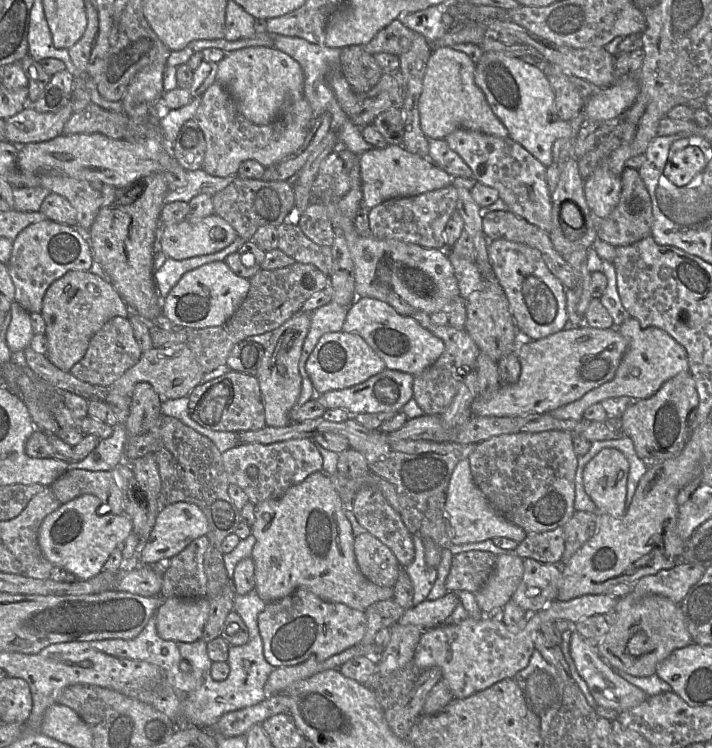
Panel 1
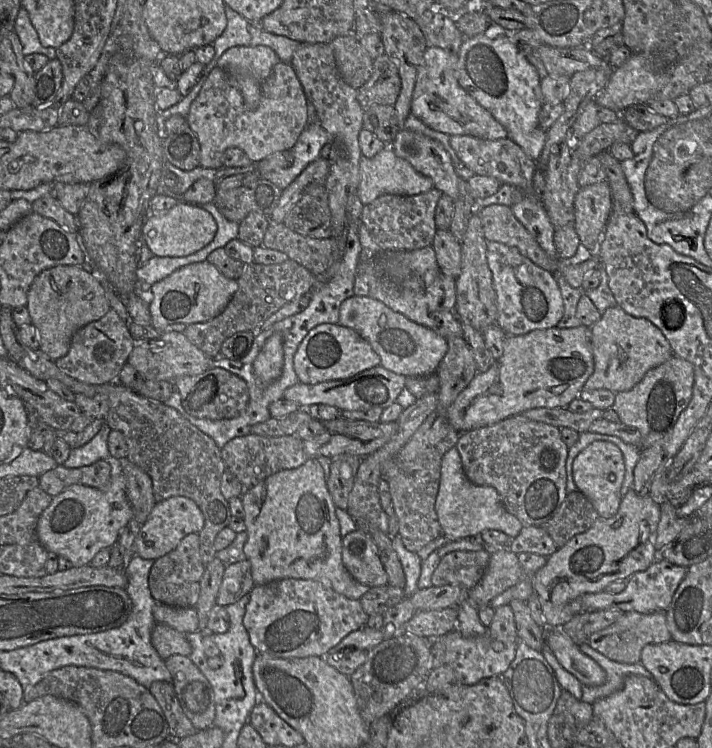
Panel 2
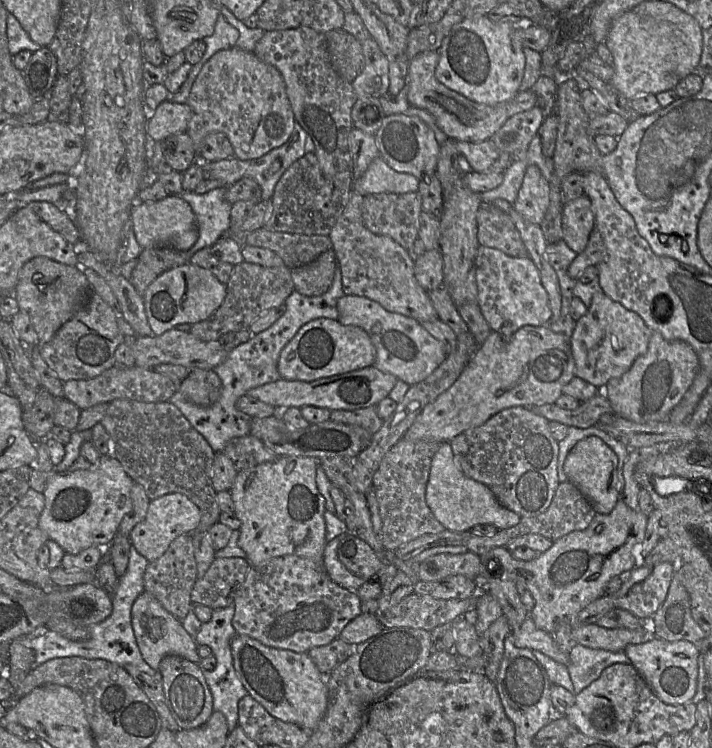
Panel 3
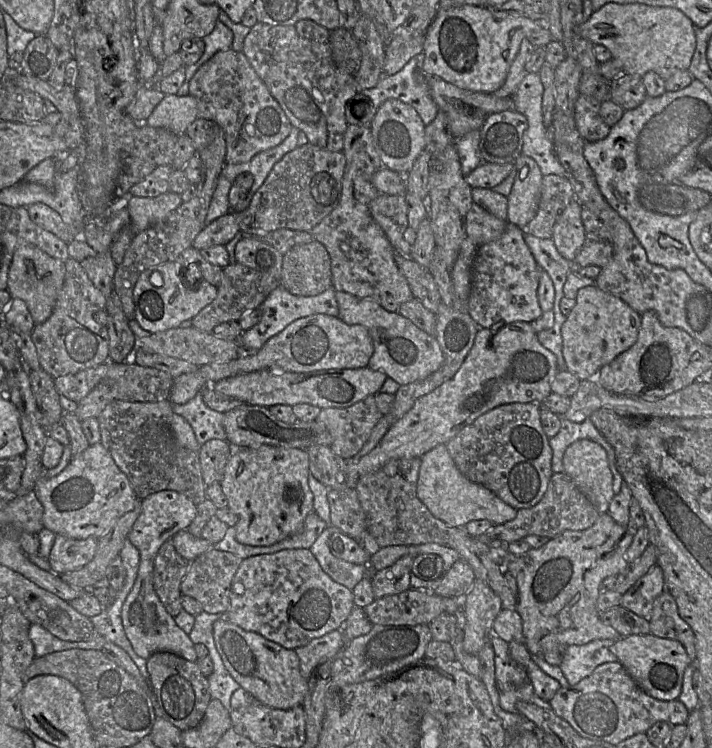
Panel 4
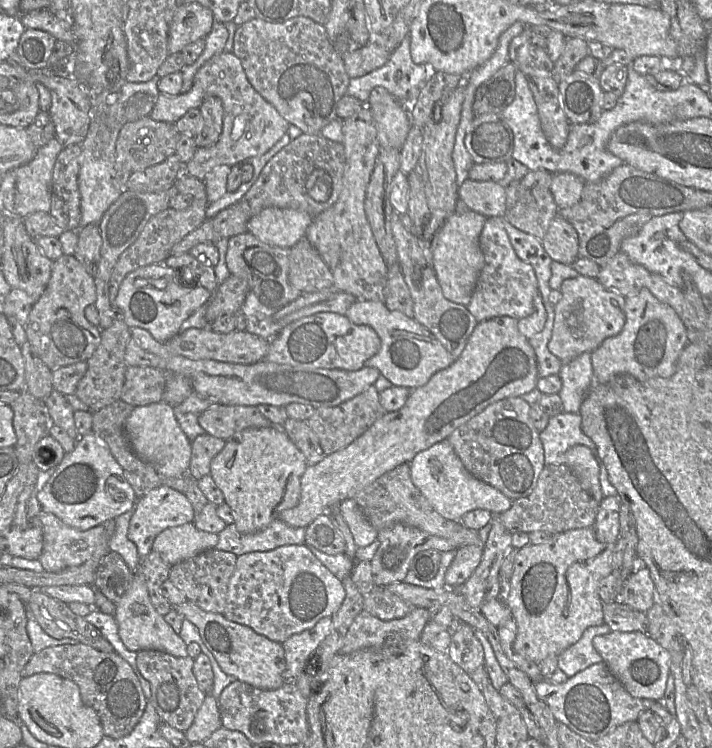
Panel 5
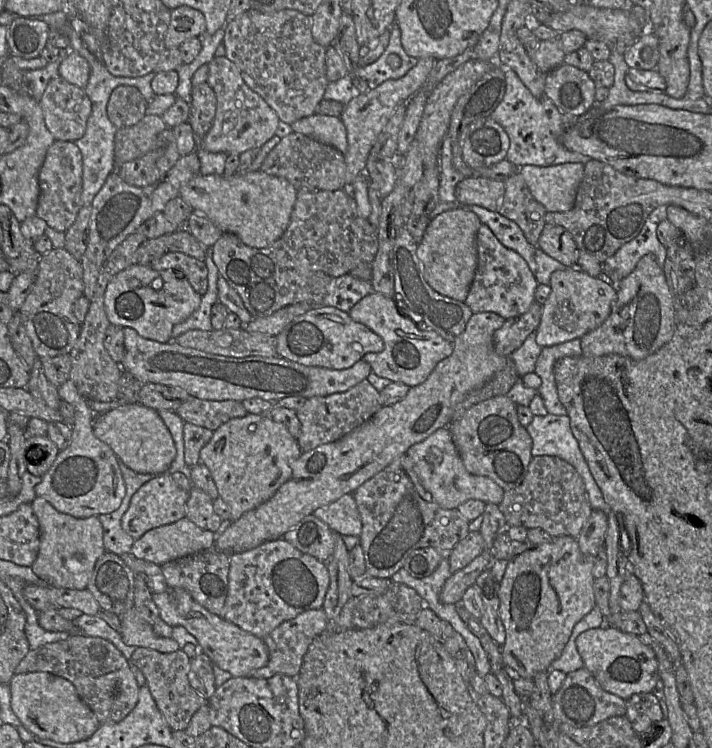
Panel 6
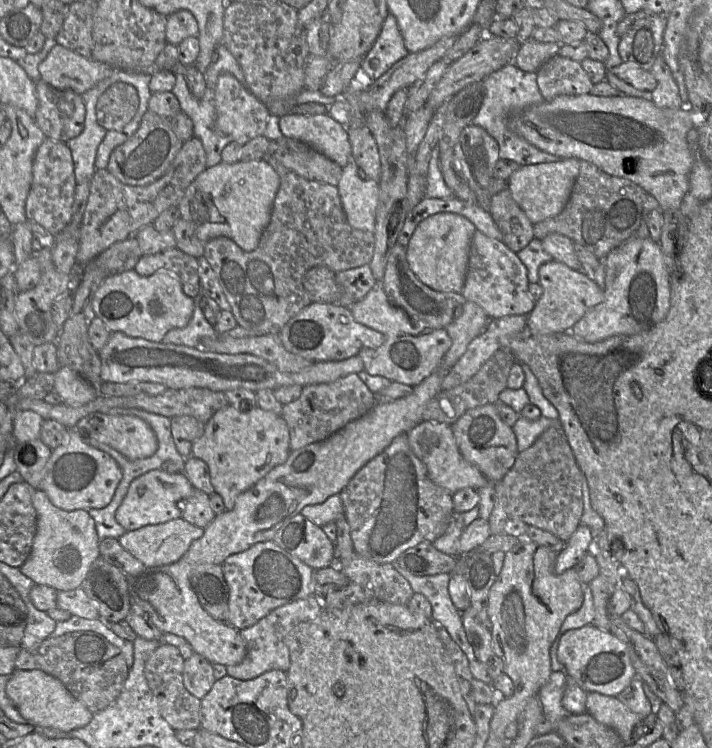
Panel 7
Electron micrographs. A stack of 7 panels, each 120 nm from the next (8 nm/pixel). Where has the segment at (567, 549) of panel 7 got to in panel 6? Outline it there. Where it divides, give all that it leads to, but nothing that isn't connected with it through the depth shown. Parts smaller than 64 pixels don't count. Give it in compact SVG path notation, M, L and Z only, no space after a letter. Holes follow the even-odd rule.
M593 510L576 538L580 551L585 555L599 554L603 550L607 528L608 516L601 510Z

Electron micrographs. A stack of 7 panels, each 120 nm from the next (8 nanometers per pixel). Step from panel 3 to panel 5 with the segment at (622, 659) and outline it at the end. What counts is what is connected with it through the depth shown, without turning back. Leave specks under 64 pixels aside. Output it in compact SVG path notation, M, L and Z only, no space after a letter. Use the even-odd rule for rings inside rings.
M606 623L586 628L576 643L558 655L558 668L570 678L593 664L603 662L603 658L593 646L593 639L611 631Z

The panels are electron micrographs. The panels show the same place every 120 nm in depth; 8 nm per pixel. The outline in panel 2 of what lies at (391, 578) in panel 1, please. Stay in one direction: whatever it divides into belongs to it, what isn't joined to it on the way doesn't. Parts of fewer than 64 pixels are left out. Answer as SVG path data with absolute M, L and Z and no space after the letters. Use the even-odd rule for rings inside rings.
M361 530L342 537L342 562L357 582L370 588L389 582L377 545L371 536Z

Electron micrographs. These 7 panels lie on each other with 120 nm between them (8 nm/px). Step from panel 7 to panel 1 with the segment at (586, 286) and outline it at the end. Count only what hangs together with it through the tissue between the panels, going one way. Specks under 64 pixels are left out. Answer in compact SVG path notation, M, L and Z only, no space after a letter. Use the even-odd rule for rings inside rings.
M628 318L617 331L627 342L625 353L612 380L589 391L580 399L549 412L560 420L582 420L584 411L591 405L615 397L647 399L655 394L669 379L680 372L689 371L686 350L664 330L656 327L642 328L634 318Z

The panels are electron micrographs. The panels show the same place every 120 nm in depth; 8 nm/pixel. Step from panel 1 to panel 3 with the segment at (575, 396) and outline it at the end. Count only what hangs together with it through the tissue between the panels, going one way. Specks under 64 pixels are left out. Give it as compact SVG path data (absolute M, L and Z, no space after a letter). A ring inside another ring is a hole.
M526 325L512 336L497 331L479 345L454 384L432 403L425 406L402 439L449 442L466 430L481 426L498 412L516 406L533 407L553 404L563 394L562 388L575 377L575 361L570 340L547 325Z

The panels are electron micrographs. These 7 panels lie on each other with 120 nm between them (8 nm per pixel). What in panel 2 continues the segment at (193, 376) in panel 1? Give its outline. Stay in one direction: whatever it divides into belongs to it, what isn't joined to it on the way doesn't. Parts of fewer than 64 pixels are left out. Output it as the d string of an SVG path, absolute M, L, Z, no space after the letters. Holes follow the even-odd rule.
M167 331L156 339L136 341L128 362L145 379L169 381L175 386L175 380L179 377L201 374L210 369L213 360L196 347L184 332Z

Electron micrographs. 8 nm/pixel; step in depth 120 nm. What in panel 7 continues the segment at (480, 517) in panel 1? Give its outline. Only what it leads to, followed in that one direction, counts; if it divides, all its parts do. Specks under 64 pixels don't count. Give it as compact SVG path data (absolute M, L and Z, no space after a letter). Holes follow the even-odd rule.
M422 421L406 434L411 450L426 466L431 481L451 494L463 488L479 490L492 484L477 467L461 455L451 425L434 421Z

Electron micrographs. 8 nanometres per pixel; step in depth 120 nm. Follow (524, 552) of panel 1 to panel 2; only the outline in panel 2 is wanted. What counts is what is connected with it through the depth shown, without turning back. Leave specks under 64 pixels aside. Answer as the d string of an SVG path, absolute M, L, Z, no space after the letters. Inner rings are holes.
M523 526L520 533L510 540L508 548L516 554L529 552L547 558L558 549L547 531L535 526Z

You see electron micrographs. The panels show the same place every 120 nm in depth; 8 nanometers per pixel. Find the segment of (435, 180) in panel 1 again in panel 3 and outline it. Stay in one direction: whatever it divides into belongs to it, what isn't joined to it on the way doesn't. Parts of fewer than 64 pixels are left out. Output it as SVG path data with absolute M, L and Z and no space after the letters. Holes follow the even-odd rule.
M378 156L366 172L354 181L354 189L363 196L379 193L418 192L420 180L412 174L398 172Z

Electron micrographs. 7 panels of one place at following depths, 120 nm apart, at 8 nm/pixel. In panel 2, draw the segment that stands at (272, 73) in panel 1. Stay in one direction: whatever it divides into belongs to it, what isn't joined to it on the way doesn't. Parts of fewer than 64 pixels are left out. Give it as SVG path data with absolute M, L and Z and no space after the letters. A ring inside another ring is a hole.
M234 46L226 50L216 66L227 71L237 83L248 109L254 110L261 100L261 85L280 62L267 46Z

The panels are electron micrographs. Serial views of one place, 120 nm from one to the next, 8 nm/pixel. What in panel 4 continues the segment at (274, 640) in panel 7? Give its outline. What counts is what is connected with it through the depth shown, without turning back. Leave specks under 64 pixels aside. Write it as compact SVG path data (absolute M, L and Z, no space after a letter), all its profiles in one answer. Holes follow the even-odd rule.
M341 629L333 630L322 637L315 638L310 641L307 645L298 647L295 649L296 654L300 661L300 672L303 677L309 679L312 676L318 678L316 672L316 667L324 663L327 660L334 659L337 654L343 649L346 644L345 636L343 635Z

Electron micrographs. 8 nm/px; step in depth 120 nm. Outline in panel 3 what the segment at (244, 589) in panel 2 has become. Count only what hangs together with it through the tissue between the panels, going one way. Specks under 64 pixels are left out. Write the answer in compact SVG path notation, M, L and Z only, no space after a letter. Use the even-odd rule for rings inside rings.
M215 558L205 575L197 578L191 591L193 604L219 609L233 603L250 568L245 558Z

